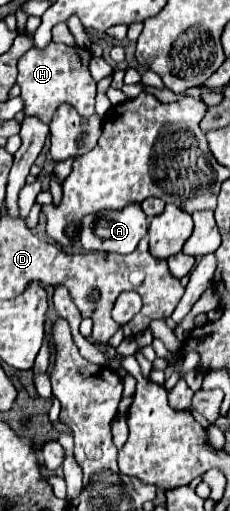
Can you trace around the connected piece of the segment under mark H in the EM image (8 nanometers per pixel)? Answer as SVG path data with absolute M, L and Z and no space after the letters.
M50 43L44 49L30 49L18 61L18 85L22 89L20 97L26 103L26 113L40 117L46 125L52 121L54 111L62 103L70 103L82 117L90 117L94 113L94 97L96 97L96 81L88 71L88 63L92 53L80 47L68 47Z

